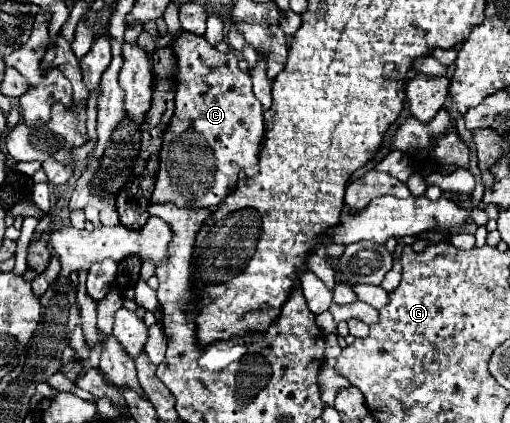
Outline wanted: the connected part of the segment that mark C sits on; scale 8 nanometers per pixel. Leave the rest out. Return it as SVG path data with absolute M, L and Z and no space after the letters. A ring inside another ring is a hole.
M182 31L178 35L174 51L180 71L176 87L176 111L164 135L160 151L160 169L156 175L152 201L156 203L172 201L178 207L190 209L198 207L214 209L234 189L240 171L244 171L249 177L258 172L258 145L262 143L264 111L260 101L252 93L250 75L238 69L238 59L234 53L220 53L204 37L190 35L188 31Z

